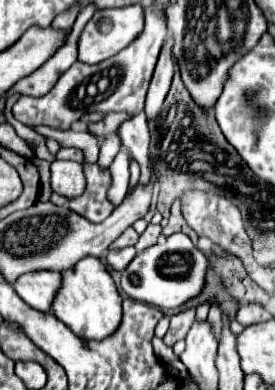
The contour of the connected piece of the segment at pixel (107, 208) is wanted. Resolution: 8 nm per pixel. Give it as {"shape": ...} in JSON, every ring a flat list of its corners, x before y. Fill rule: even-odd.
{"shape":[[98,163,84,165,84,175,88,181,86,191,80,197,70,199,68,207,80,213,82,217,86,217,88,221,100,223,114,211,114,205,108,201,112,175,110,175,110,169,100,169]]}

